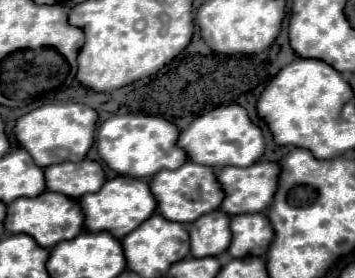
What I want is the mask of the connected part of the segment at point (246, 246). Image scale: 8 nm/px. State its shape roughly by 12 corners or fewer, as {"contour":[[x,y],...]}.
{"contour":[[262,213],[232,217],[228,255],[264,257],[274,237]]}

